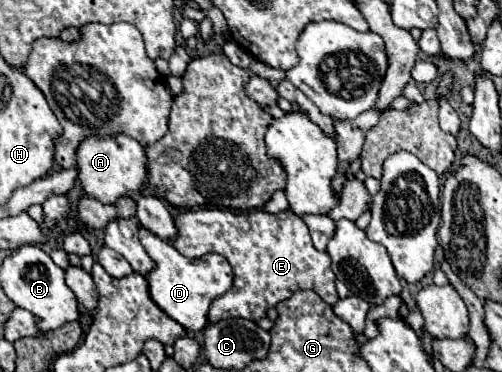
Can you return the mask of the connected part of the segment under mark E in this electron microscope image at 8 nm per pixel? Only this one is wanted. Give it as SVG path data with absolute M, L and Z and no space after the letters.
M202 208L186 210L178 214L174 222L178 234L170 244L180 254L198 258L202 254L216 252L222 254L234 270L232 288L210 304L208 320L212 324L226 318L258 320L268 308L274 308L276 302L290 298L302 288L314 290L328 304L338 302L330 258L312 246L308 226L296 214L292 214L292 210L273 214L262 210L230 212Z

